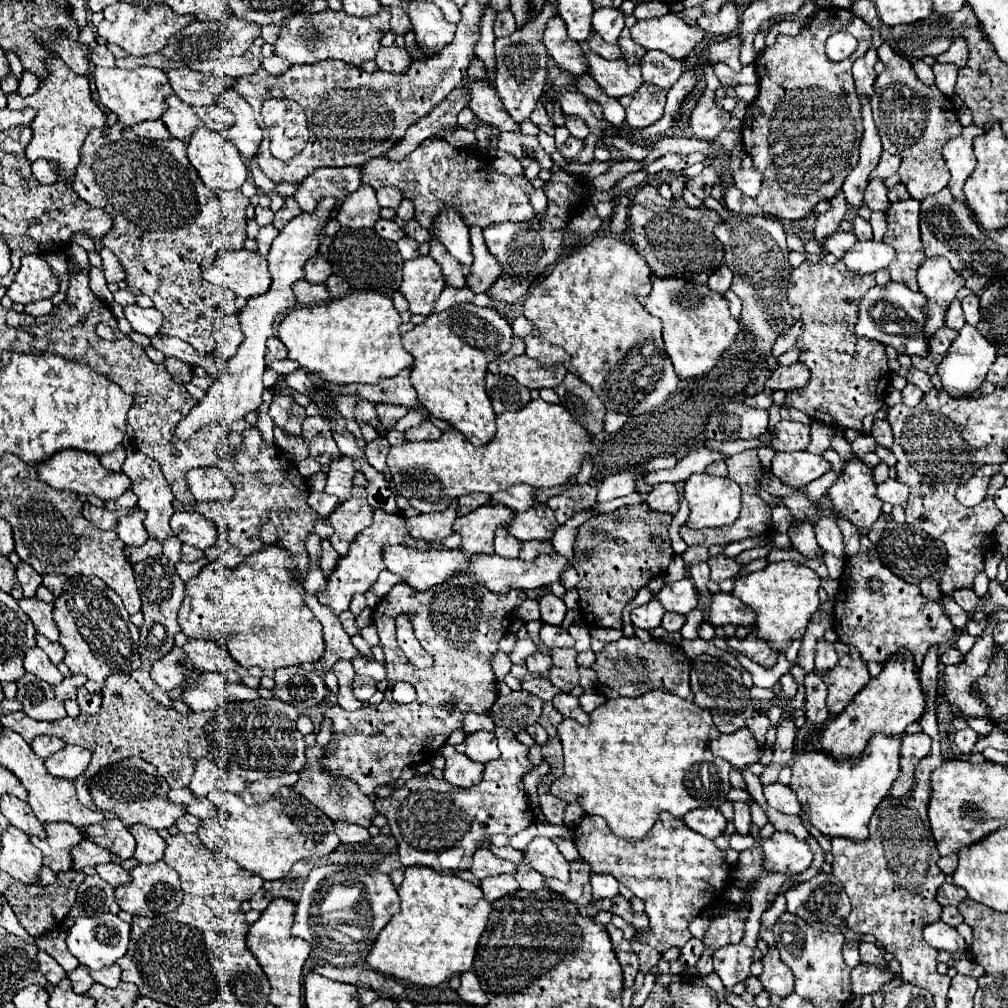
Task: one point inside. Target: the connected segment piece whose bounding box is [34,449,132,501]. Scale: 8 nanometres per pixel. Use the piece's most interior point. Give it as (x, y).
(70, 470)

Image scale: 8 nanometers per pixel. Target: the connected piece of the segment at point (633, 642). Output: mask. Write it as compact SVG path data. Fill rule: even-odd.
M622 637L620 641L614 643L606 643L604 649L600 653L596 653L596 661L592 665L592 669L596 671L596 691L602 693L606 699L616 699L620 695L624 697L638 697L644 693L650 693L654 689L658 691L670 691L682 699L692 699L692 691L688 685L688 671L690 671L690 661L684 657L684 653L680 651L680 647L664 643L664 641L640 641L638 637Z

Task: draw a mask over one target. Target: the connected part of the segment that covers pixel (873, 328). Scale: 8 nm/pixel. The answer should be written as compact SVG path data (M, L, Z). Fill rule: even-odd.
M890 281L888 285L872 287L862 301L858 301L858 323L856 335L872 341L880 341L882 345L892 345L898 353L906 355L924 355L928 347L928 339L922 333L924 325L924 305L926 297L922 293L914 293L906 289L902 283Z

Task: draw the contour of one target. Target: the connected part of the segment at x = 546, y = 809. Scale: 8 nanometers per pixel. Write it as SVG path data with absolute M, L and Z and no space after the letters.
M552 795L550 797L542 797L540 799L540 809L546 817L548 823L562 823L564 821L564 811L566 811L566 801L560 801L560 799L554 799Z

